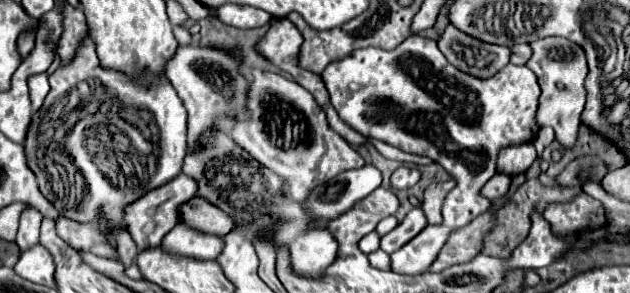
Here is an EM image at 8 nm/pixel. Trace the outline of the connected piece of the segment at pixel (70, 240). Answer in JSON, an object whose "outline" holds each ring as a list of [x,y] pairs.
{"outline":[[[57,217],[55,227],[57,227],[57,235],[75,251],[87,251],[99,257],[119,259],[117,249],[109,245],[109,239],[101,235],[101,231],[95,225],[81,225],[73,219]]]}

